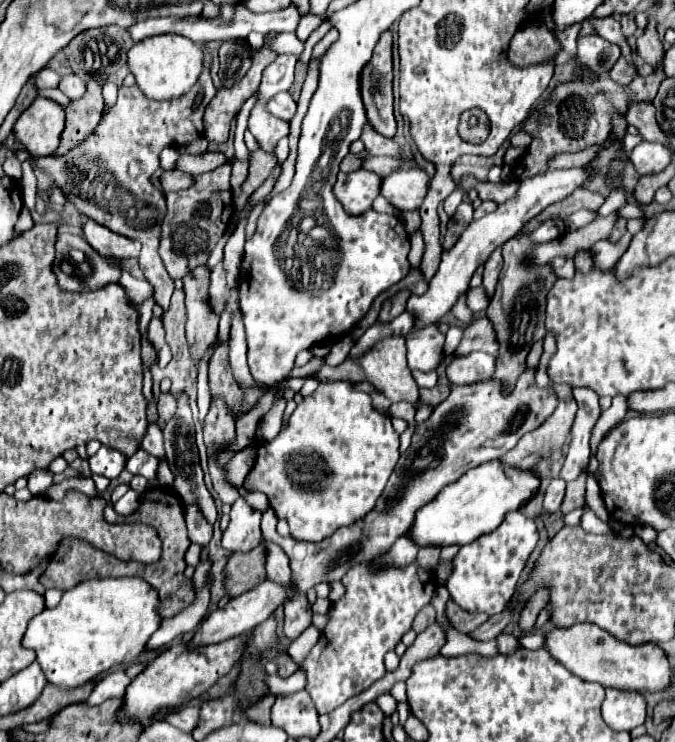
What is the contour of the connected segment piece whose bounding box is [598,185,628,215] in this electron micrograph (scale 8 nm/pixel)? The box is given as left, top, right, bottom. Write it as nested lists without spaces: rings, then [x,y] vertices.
[[[618,185],[618,187],[614,187],[614,189],[610,191],[610,195],[606,197],[604,205],[598,209],[598,215],[610,215],[612,211],[624,207],[626,201],[628,201],[628,191],[624,189],[624,185]]]

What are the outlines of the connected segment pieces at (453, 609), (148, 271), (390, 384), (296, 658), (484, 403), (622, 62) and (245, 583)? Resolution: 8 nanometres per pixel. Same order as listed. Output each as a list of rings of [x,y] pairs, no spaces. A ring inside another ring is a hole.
[[[448,601],[448,617],[454,627],[460,627],[462,633],[472,633],[478,625],[482,625],[488,615],[486,613],[468,613],[462,607],[458,607],[454,601]]]
[[[204,45],[202,51],[204,73],[198,77],[196,85],[178,99],[156,103],[144,97],[136,85],[120,87],[114,107],[102,115],[96,131],[92,131],[82,143],[82,147],[88,151],[88,161],[64,161],[64,155],[56,153],[50,157],[34,157],[38,169],[52,179],[52,185],[58,187],[82,215],[142,243],[142,253],[138,259],[140,269],[146,281],[154,287],[156,303],[164,309],[164,313],[174,291],[174,283],[158,255],[160,225],[166,213],[166,203],[162,193],[152,185],[150,177],[156,173],[156,169],[160,169],[160,151],[164,147],[182,147],[202,137],[202,115],[210,99],[216,95],[216,87],[210,77],[212,53]],[[200,91],[204,91],[204,101],[198,111],[192,111],[194,99]]]
[[[390,337],[390,339],[382,339],[378,341],[366,355],[358,357],[358,359],[346,359],[342,365],[338,367],[328,367],[324,365],[322,369],[318,369],[316,373],[308,375],[312,379],[318,379],[320,383],[328,383],[328,381],[368,381],[372,383],[380,393],[384,393],[392,403],[410,403],[410,405],[418,405],[420,403],[420,391],[418,385],[412,377],[410,367],[406,365],[406,341],[404,337]]]
[[[310,625],[298,639],[292,641],[292,645],[288,647],[288,655],[296,665],[300,665],[302,657],[306,657],[306,653],[310,653],[310,649],[318,643],[318,637],[320,637],[320,629]]]
[[[528,367],[518,377],[510,393],[504,393],[504,385],[498,381],[480,381],[478,385],[474,383],[458,387],[454,385],[444,403],[436,405],[430,419],[418,423],[416,433],[412,435],[412,445],[402,453],[374,509],[354,525],[338,529],[334,537],[328,537],[318,545],[308,541],[294,541],[292,537],[280,537],[276,529],[278,518],[272,509],[268,509],[262,515],[264,539],[278,543],[290,557],[294,585],[302,591],[308,591],[322,581],[340,581],[350,567],[380,557],[400,535],[410,529],[416,511],[432,501],[446,485],[458,481],[466,469],[502,457],[518,443],[522,435],[542,425],[554,413],[558,397],[554,393],[552,381],[548,387],[538,387],[534,377],[536,367]]]
[[[620,57],[614,65],[614,69],[610,71],[610,79],[616,81],[618,85],[626,85],[634,79],[634,69],[628,65],[628,61],[624,57]]]
[[[264,545],[258,549],[252,549],[250,553],[232,553],[228,559],[228,595],[238,597],[250,589],[254,589],[258,583],[266,581],[266,555]]]

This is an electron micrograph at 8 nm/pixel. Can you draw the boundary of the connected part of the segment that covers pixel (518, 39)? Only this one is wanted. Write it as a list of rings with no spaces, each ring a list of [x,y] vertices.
[[[542,21],[528,23],[510,39],[508,59],[518,67],[536,65],[542,61],[554,61],[556,49],[560,49],[560,43],[556,41],[556,37],[552,37]]]

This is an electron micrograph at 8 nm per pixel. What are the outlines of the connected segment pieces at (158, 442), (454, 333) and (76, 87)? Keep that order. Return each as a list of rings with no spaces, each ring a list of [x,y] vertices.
[[[150,423],[148,431],[140,443],[140,447],[144,447],[148,453],[152,453],[154,457],[164,457],[164,445],[162,445],[162,431],[158,427],[158,423]]]
[[[450,327],[448,333],[446,333],[446,355],[452,355],[462,339],[462,333],[464,333],[464,327]]]
[[[74,73],[62,75],[58,87],[64,91],[64,95],[66,95],[68,99],[78,99],[78,97],[82,97],[82,93],[84,93],[84,81],[82,81],[78,75],[74,75]]]

